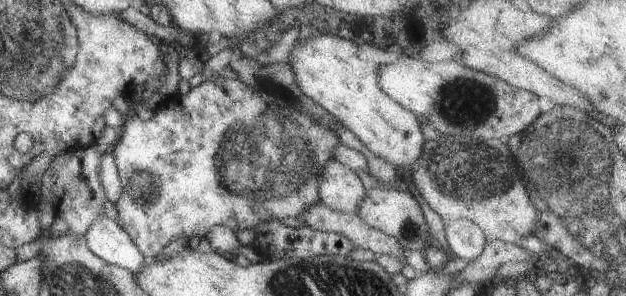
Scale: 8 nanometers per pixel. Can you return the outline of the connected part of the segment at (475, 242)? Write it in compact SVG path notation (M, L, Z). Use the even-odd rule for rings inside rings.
M466 219L450 221L445 227L449 252L457 258L472 260L485 248L485 236L473 222Z

